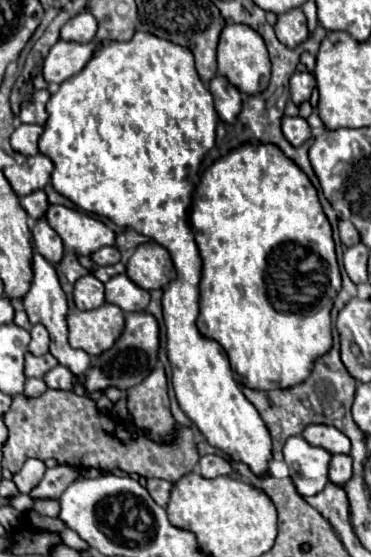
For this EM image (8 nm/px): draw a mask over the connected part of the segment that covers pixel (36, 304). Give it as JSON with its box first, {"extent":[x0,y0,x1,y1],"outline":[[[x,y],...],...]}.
{"extent":[22,253,90,377],"outline":[[[34,253],[34,281],[32,281],[30,291],[24,295],[22,305],[24,305],[24,311],[28,313],[30,323],[42,323],[48,329],[48,333],[50,333],[50,353],[58,359],[58,363],[68,367],[72,371],[72,375],[82,377],[90,367],[90,357],[88,357],[86,351],[70,347],[70,343],[68,343],[68,327],[66,327],[66,313],[68,313],[66,295],[64,295],[64,291],[60,287],[54,265],[48,263],[38,253]]]}

